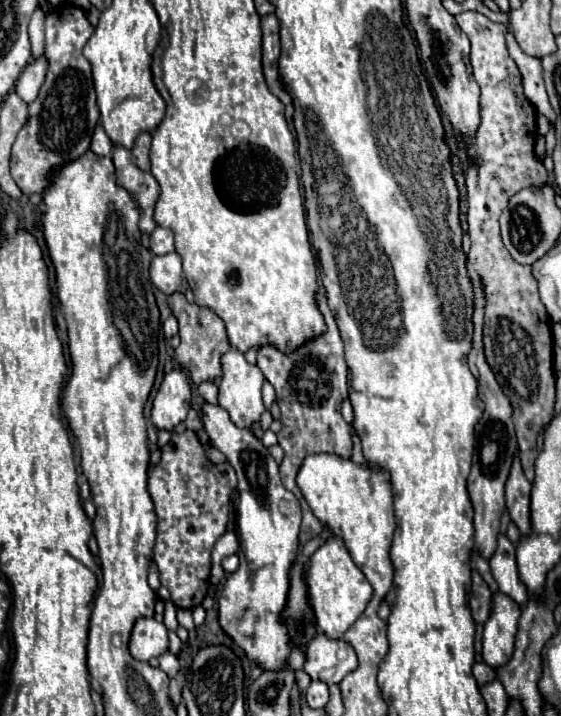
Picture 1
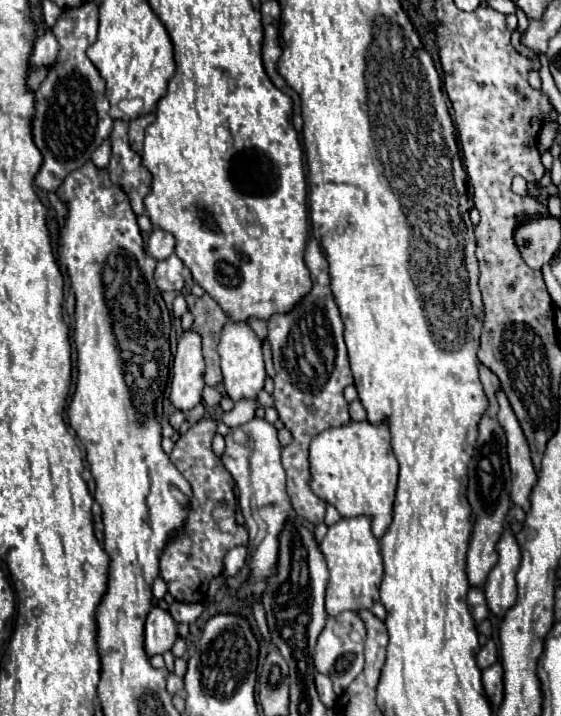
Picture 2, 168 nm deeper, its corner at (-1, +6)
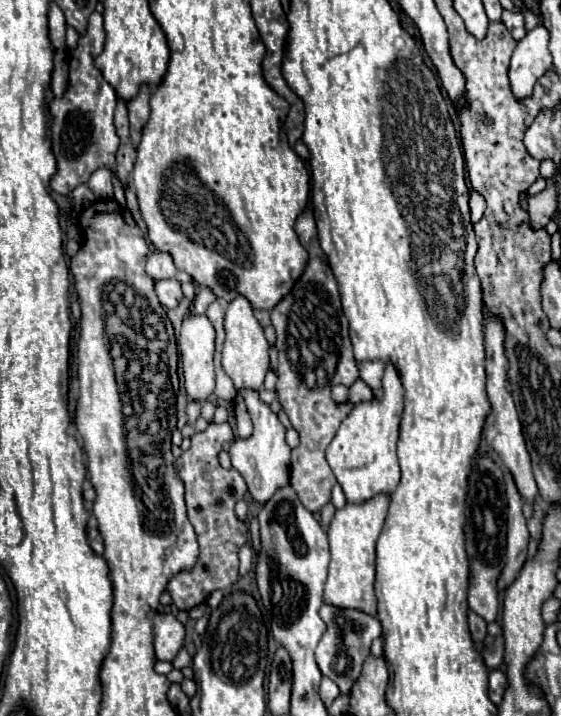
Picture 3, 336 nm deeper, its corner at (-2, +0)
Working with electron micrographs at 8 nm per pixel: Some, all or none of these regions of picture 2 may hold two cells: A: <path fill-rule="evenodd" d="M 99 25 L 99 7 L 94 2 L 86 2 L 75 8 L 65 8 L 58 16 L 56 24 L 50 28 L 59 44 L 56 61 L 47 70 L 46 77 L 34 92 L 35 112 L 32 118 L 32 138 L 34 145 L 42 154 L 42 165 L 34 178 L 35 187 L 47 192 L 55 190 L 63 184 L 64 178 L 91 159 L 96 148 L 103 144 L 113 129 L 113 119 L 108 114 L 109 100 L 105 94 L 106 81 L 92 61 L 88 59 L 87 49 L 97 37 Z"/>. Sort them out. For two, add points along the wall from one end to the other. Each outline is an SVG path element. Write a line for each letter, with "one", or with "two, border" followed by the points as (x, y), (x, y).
A: one

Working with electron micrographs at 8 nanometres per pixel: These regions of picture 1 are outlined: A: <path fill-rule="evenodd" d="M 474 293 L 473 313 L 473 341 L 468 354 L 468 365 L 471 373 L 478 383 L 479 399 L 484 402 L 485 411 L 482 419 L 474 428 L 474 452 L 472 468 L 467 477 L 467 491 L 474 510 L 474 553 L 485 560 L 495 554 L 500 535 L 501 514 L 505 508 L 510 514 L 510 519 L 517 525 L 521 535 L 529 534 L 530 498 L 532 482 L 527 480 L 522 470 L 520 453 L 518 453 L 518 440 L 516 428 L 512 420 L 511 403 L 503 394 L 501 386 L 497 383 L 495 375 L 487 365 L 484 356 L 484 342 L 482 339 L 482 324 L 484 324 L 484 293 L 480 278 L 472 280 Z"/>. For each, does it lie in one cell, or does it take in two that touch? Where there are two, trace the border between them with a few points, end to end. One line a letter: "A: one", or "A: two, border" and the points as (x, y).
A: two, border (516, 451), (513, 454), (504, 486), (506, 507)

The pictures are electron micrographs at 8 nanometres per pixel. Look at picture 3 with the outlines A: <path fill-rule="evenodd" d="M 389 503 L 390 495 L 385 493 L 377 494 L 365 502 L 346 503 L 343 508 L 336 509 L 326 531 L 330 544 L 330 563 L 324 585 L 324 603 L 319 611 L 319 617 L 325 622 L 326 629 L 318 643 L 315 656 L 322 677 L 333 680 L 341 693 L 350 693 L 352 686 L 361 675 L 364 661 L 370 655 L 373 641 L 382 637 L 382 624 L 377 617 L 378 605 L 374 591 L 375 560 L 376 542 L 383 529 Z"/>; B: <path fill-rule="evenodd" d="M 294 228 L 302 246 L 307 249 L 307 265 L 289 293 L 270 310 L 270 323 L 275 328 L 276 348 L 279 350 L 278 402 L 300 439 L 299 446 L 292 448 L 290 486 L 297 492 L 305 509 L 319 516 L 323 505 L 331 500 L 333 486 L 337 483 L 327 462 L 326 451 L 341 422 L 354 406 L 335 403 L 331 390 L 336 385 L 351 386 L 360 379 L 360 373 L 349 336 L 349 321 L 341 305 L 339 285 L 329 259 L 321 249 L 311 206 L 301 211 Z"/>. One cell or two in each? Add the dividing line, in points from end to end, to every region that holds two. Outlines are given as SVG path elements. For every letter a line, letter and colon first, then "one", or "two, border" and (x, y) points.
A: two, border (324, 603), (360, 609), (370, 615), (376, 615)
B: one

